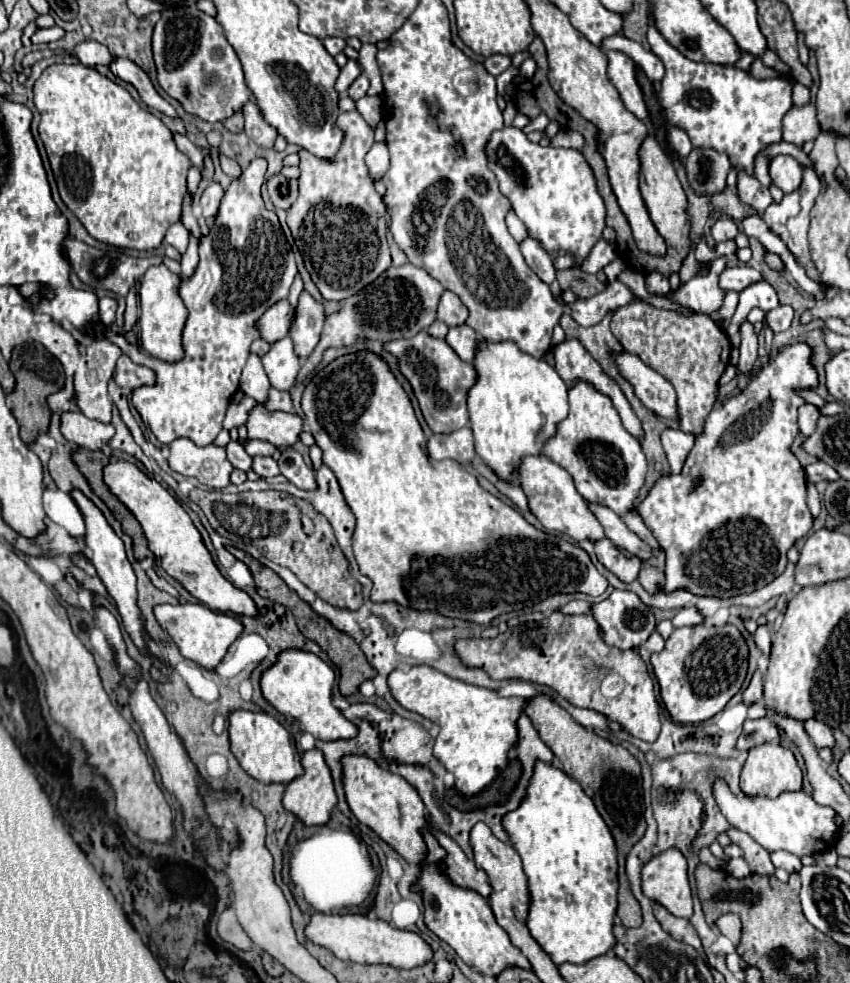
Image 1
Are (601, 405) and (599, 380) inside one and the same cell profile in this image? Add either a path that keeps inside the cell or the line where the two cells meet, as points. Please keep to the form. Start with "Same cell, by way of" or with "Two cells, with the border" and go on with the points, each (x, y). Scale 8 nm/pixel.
Two cells, with the border (569, 390), (574, 385), (577, 385), (578, 381), (592, 385), (596, 391), (610, 398), (614, 409), (616, 409), (621, 417), (626, 431), (630, 433)

